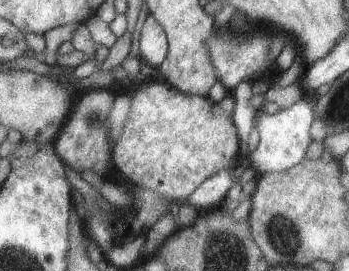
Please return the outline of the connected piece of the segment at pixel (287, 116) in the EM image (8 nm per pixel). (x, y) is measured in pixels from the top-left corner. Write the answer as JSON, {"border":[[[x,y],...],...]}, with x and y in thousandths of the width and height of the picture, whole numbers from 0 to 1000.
{"border":[[[874,354],[782,424],[759,417],[754,402],[736,406],[728,454],[736,454],[736,483],[742,483],[742,535],[736,550],[716,554],[713,576],[699,579],[696,594],[711,590],[711,609],[736,631],[739,649],[759,635],[822,631],[851,601],[862,601],[880,572],[880,542],[897,524],[891,458],[900,435],[900,387],[874,369]]]}

